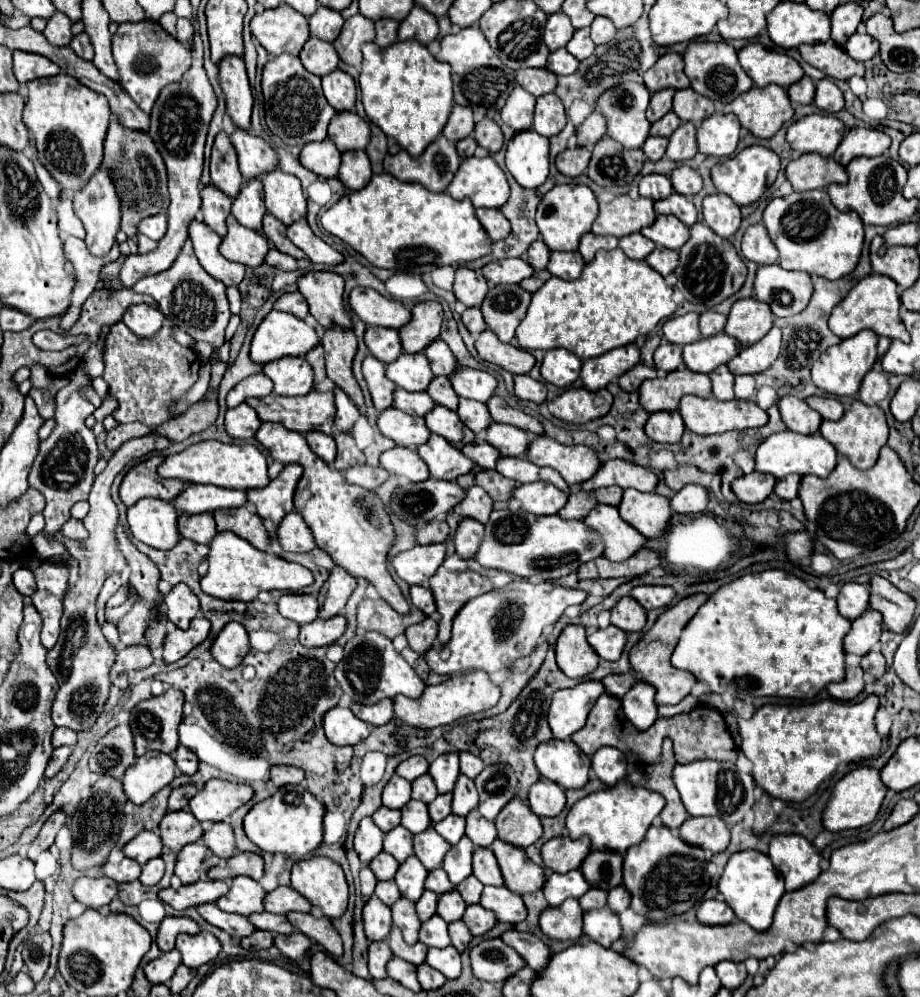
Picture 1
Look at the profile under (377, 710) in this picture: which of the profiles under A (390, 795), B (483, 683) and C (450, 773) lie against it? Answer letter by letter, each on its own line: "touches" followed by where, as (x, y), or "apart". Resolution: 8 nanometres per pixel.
A: apart
B: touches (393, 708)
C: apart

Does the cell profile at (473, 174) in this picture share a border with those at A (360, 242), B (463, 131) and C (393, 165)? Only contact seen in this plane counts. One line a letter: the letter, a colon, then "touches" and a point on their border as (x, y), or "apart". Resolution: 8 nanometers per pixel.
A: touches (461, 199)
B: apart
C: touches (455, 175)

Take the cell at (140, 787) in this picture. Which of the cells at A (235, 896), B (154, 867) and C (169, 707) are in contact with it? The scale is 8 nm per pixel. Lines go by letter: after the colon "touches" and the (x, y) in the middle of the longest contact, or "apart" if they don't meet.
A: apart
B: apart
C: touches (155, 750)

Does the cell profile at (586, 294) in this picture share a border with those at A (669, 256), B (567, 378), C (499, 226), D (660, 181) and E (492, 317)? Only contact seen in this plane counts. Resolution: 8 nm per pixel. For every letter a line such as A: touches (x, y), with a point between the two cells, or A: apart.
A: touches (653, 268)
B: touches (567, 350)
C: apart
D: apart
E: touches (523, 317)

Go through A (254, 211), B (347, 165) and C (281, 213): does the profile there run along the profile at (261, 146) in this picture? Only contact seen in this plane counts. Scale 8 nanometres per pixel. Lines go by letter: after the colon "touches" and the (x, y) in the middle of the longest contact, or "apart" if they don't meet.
A: touches (252, 179)
B: apart
C: touches (268, 172)

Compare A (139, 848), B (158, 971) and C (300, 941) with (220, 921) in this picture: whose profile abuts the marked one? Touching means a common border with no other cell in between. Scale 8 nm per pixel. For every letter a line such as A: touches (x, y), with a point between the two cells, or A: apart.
A: apart
B: apart
C: apart

